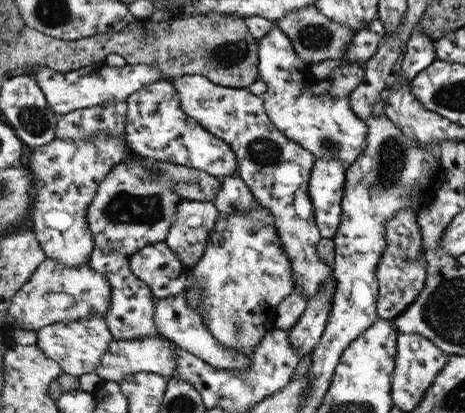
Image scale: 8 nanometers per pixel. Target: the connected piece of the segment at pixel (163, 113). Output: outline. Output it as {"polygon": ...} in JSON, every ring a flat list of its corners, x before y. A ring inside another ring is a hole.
{"polygon":[[162,78,155,83,148,84,143,90,132,95,128,99,128,104,127,140,135,155,141,155,148,159,152,158,152,160,160,160,160,162,172,162,172,164,194,168,219,178,222,176,237,175,238,159,236,159,232,147,223,140,216,138,212,133,207,132,202,126,198,125,196,120,190,118,182,110,178,91,170,81]]}

